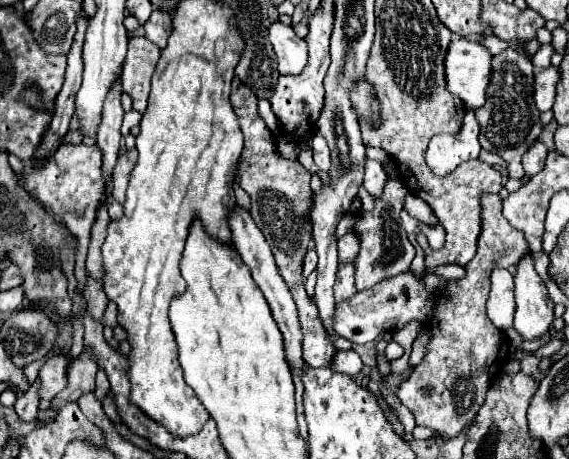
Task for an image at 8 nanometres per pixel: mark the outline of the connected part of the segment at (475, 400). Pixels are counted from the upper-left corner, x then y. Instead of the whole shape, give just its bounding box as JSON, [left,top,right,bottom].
[397,266,509,440]

